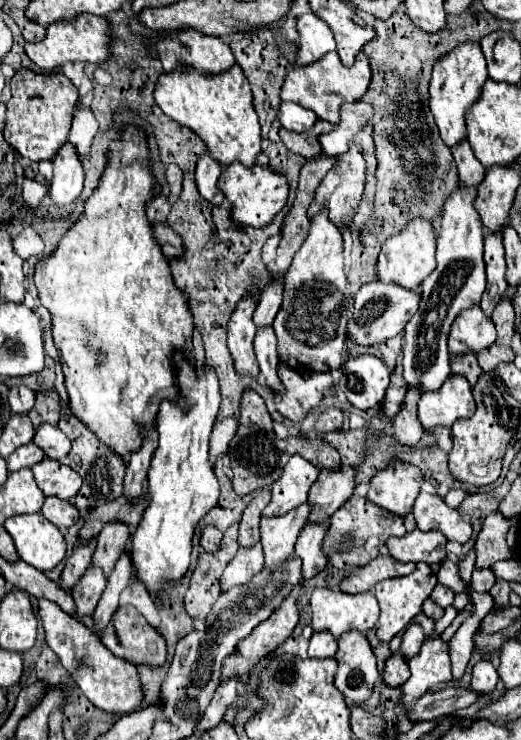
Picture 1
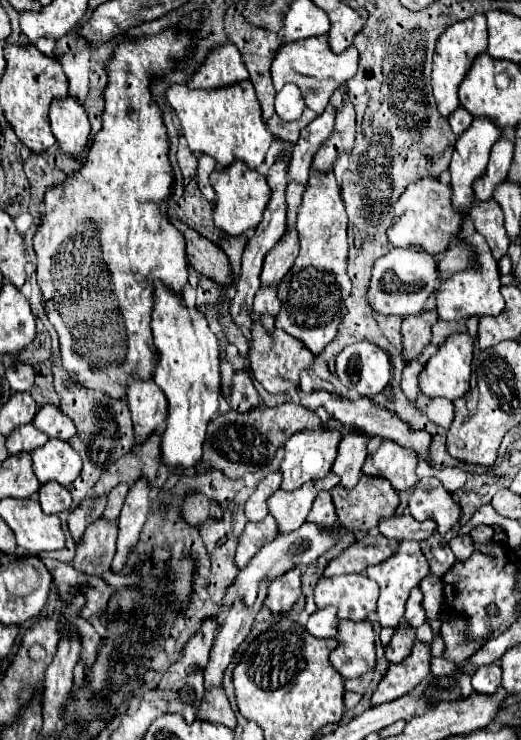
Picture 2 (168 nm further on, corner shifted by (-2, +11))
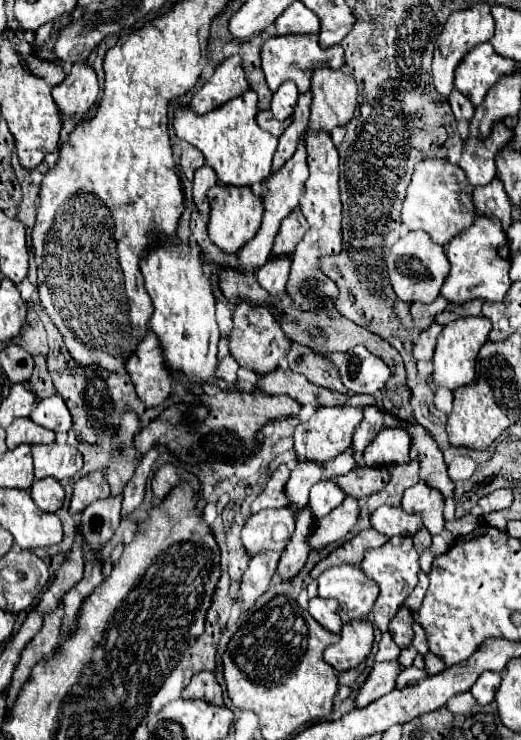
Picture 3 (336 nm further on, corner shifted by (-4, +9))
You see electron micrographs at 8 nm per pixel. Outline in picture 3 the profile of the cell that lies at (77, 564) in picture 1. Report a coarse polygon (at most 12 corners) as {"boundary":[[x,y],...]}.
{"boundary":[[102,471],[74,483],[70,515],[110,495]]}

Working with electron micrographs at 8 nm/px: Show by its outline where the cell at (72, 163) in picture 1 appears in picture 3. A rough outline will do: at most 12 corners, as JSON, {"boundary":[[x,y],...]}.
{"boundary":[[88,61],[52,89],[62,115],[84,119],[98,99]]}

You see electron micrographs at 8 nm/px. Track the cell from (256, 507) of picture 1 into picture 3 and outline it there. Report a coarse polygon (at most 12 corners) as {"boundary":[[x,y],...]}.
{"boundary":[[280,465],[252,503],[252,513],[288,507],[284,493],[290,469]]}

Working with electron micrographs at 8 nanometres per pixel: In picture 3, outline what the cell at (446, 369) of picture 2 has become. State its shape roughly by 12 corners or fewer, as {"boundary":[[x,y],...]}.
{"boundary":[[456,319],[436,341],[434,381],[472,383],[490,319]]}

